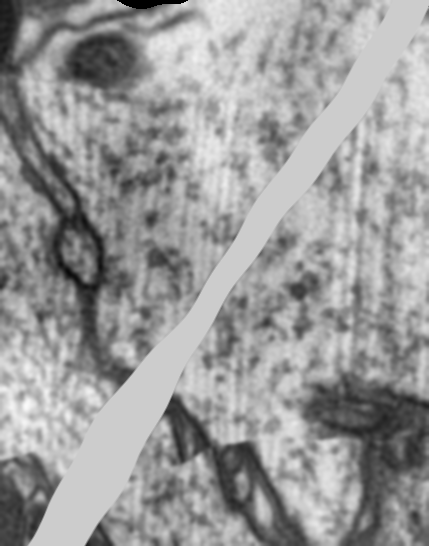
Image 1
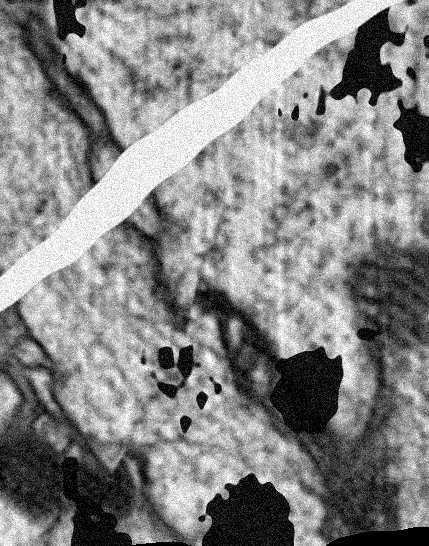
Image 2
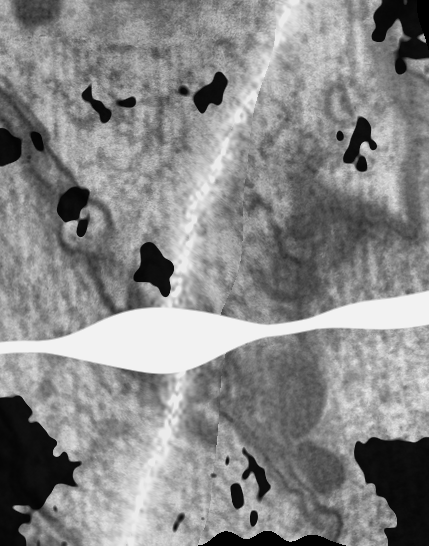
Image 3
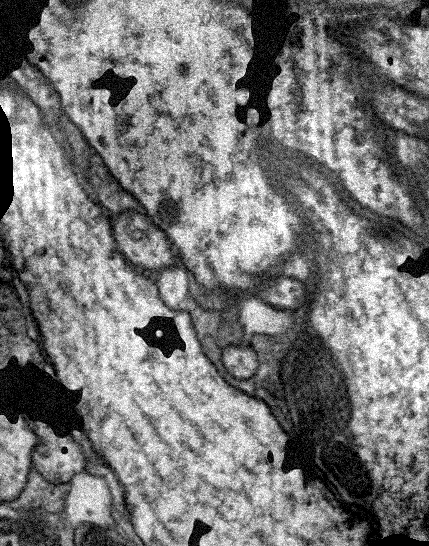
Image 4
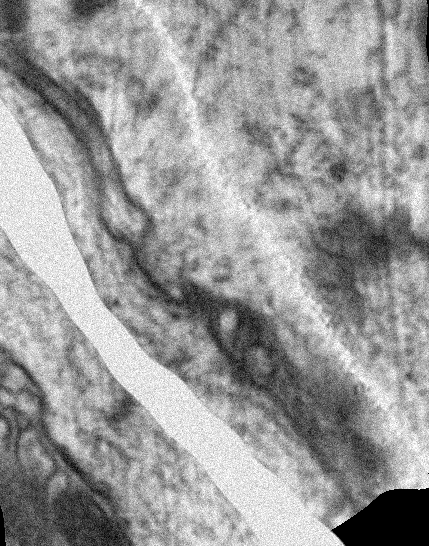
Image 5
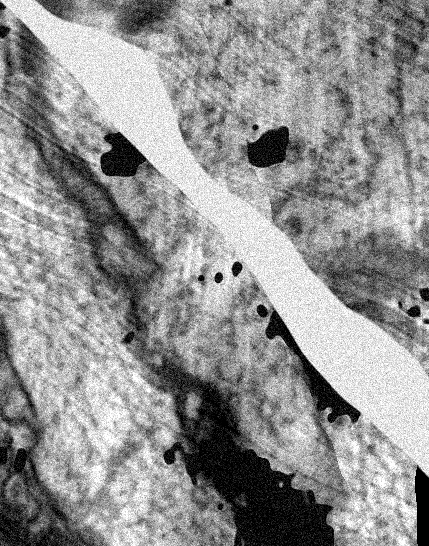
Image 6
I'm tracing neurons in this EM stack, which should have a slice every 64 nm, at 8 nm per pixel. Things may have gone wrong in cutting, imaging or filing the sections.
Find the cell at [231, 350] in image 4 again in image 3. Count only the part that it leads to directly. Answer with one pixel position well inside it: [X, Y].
[210, 414]

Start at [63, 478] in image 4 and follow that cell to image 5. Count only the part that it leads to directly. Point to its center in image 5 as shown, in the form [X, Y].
[32, 455]

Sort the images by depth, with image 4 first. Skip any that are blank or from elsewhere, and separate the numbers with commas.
4, 3, 5, 6, 2, 1

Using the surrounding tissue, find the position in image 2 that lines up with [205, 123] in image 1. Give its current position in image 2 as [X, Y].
[220, 26]

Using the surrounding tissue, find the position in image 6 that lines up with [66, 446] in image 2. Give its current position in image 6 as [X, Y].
[35, 509]

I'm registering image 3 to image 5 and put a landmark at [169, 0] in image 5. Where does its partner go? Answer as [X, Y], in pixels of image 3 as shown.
[120, 53]

